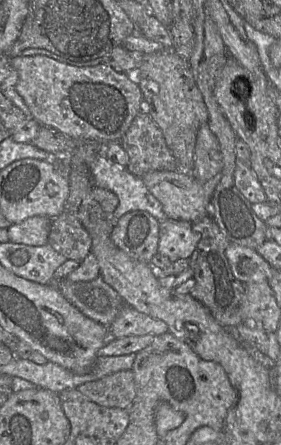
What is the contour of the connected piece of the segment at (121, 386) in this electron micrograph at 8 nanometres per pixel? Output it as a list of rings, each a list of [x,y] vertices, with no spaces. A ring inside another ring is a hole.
[[[131,369],[85,382],[77,390],[91,401],[110,408],[128,409],[136,396],[134,374]]]

